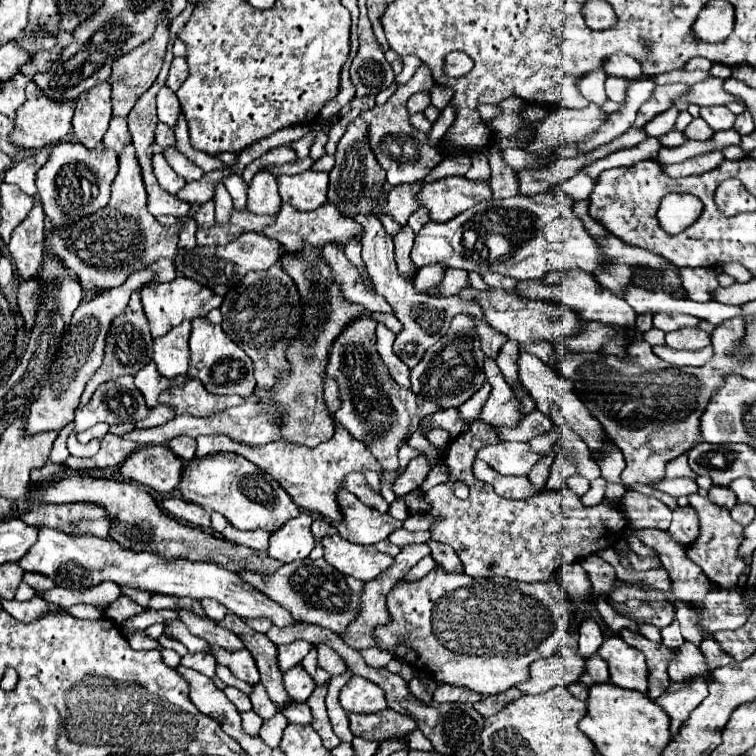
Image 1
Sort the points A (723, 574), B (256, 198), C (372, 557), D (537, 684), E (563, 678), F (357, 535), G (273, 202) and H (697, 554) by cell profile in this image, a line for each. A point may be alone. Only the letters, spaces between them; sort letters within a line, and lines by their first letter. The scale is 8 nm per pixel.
A H
B G
C
D E
F

